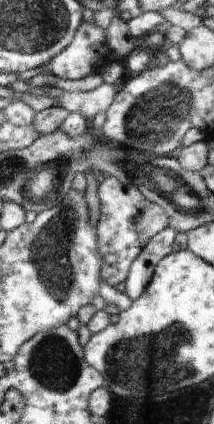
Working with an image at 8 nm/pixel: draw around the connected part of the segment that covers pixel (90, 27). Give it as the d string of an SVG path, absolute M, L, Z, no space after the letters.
M83 21L67 49L37 72L56 75L64 80L77 80L101 72L115 60L107 44L106 30L97 27L94 22Z

